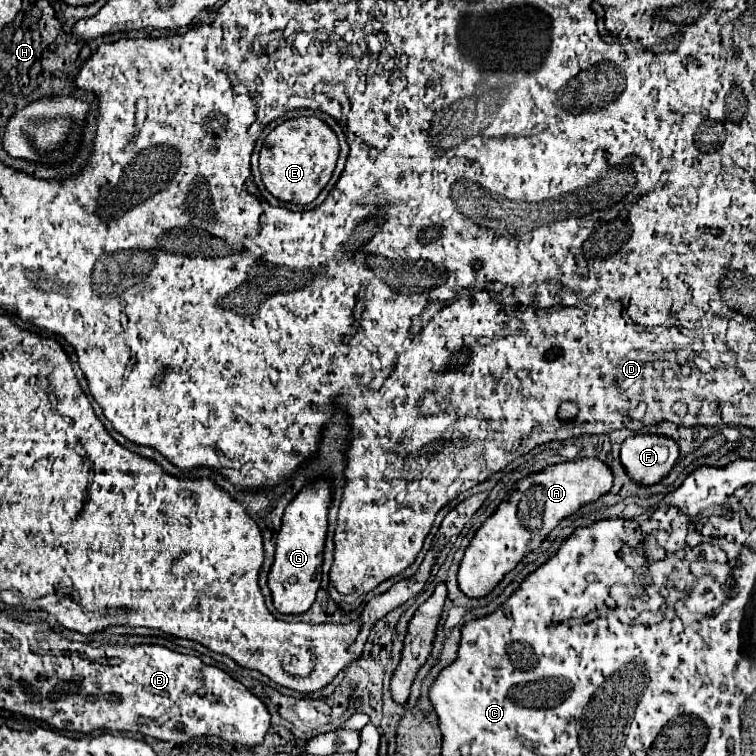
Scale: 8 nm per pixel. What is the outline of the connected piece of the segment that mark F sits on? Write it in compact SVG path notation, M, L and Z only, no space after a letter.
M636 434L624 440L620 462L632 482L638 486L654 486L678 462L678 444L666 436Z

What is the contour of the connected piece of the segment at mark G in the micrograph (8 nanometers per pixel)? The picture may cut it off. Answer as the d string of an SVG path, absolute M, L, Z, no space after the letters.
M318 480L304 488L296 500L284 512L282 530L276 540L276 556L274 564L268 572L268 586L272 592L274 606L280 614L302 614L306 612L316 598L320 588L320 566L322 566L322 550L328 530L328 508L330 508L330 482Z

